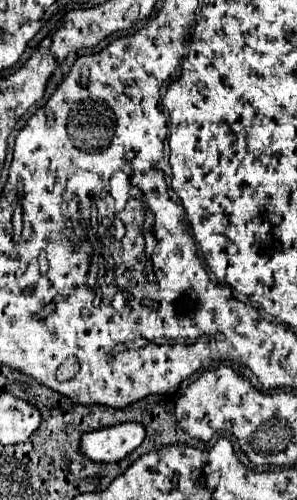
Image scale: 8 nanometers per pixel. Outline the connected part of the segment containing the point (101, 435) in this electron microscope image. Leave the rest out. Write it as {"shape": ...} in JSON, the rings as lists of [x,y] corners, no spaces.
{"shape":[[[125,422],[89,432],[81,438],[81,450],[93,462],[119,462],[131,454],[145,438],[139,422]]]}

